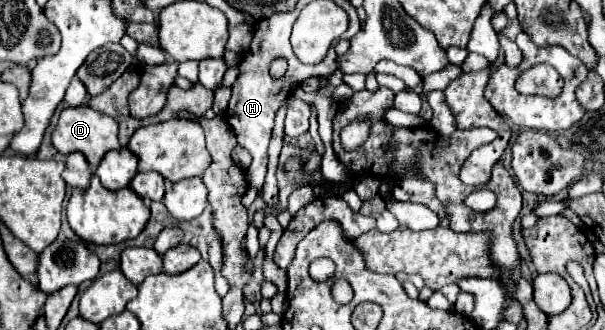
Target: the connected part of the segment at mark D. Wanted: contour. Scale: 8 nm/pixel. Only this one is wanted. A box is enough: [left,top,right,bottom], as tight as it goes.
[52,105,120,169]

